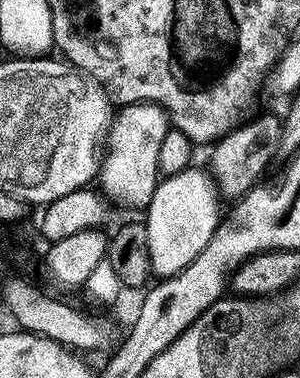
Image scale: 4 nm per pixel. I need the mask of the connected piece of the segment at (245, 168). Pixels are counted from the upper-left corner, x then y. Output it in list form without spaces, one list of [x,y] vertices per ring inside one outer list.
[[[261,115],[254,123],[242,122],[240,127],[224,135],[217,140],[213,151],[213,167],[211,174],[213,181],[217,185],[218,192],[225,195],[229,201],[246,195],[252,187],[256,187],[262,180],[265,170],[269,167],[269,162],[273,158],[278,158],[281,149],[281,128],[283,119],[278,115]]]

